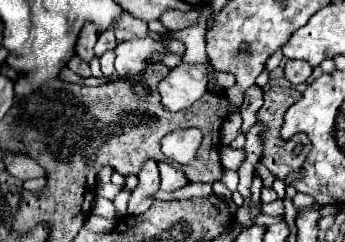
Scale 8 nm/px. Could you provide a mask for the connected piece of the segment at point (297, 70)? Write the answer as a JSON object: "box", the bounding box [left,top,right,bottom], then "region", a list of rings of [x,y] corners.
{"box":[285,60,313,86],"region":[[[287,60],[285,64],[285,78],[297,86],[301,82],[307,82],[307,78],[311,76],[311,70],[313,66],[309,62],[303,62],[303,60]]]}

